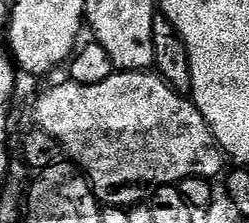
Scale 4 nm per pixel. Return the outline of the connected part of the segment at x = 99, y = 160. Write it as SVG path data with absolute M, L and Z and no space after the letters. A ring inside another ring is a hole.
M115 71L111 77L104 79L104 83L91 85L71 80L64 85L50 85L34 101L33 124L52 135L61 152L67 153L70 156L67 158L82 170L99 202L106 207L133 207L149 202L155 189L178 185L189 177L221 178L228 165L218 141L212 135L212 127L208 127L193 100L177 93L154 71Z

